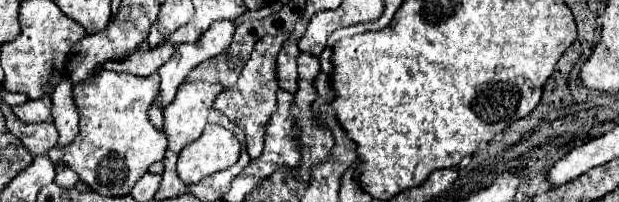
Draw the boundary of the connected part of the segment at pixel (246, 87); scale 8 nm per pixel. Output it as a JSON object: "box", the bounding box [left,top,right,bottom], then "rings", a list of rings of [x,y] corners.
{"box":[214,34,288,158],"rings":[[[276,34],[276,36],[264,36],[256,42],[250,60],[246,62],[238,82],[234,88],[224,90],[216,102],[214,108],[224,112],[232,124],[238,124],[238,128],[244,130],[246,134],[246,148],[250,158],[258,158],[262,154],[264,148],[264,126],[268,122],[268,118],[272,116],[272,112],[276,110],[276,90],[278,90],[278,82],[276,82],[276,56],[284,44],[284,40],[288,38],[288,34]]]}

